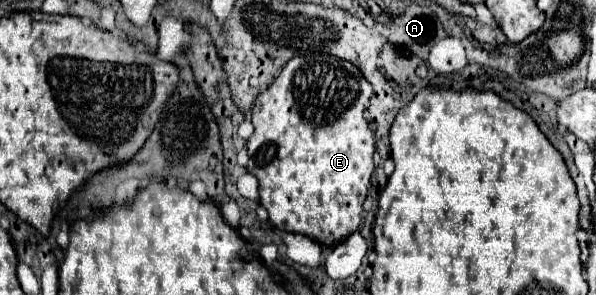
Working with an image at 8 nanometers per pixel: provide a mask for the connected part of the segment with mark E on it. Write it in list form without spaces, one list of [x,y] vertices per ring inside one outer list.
[[[309,55],[291,59],[281,75],[269,85],[253,105],[255,133],[247,141],[247,171],[259,181],[259,203],[267,209],[269,221],[289,233],[309,235],[321,245],[333,245],[355,233],[361,225],[361,205],[367,197],[369,181],[375,171],[375,137],[365,119],[367,103],[373,95],[371,83],[349,61],[333,55]]]

